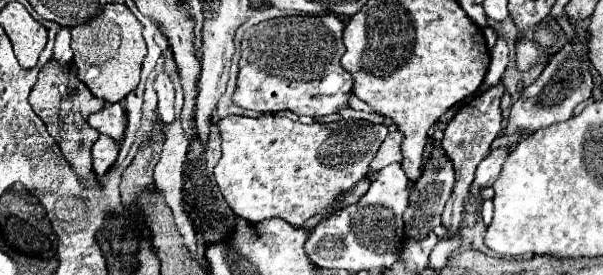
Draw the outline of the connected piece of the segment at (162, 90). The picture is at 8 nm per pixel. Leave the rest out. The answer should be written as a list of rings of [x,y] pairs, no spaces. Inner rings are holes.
[[[162,70],[156,80],[154,80],[154,90],[158,92],[158,112],[162,122],[170,124],[174,120],[174,84],[170,80],[170,76]]]

